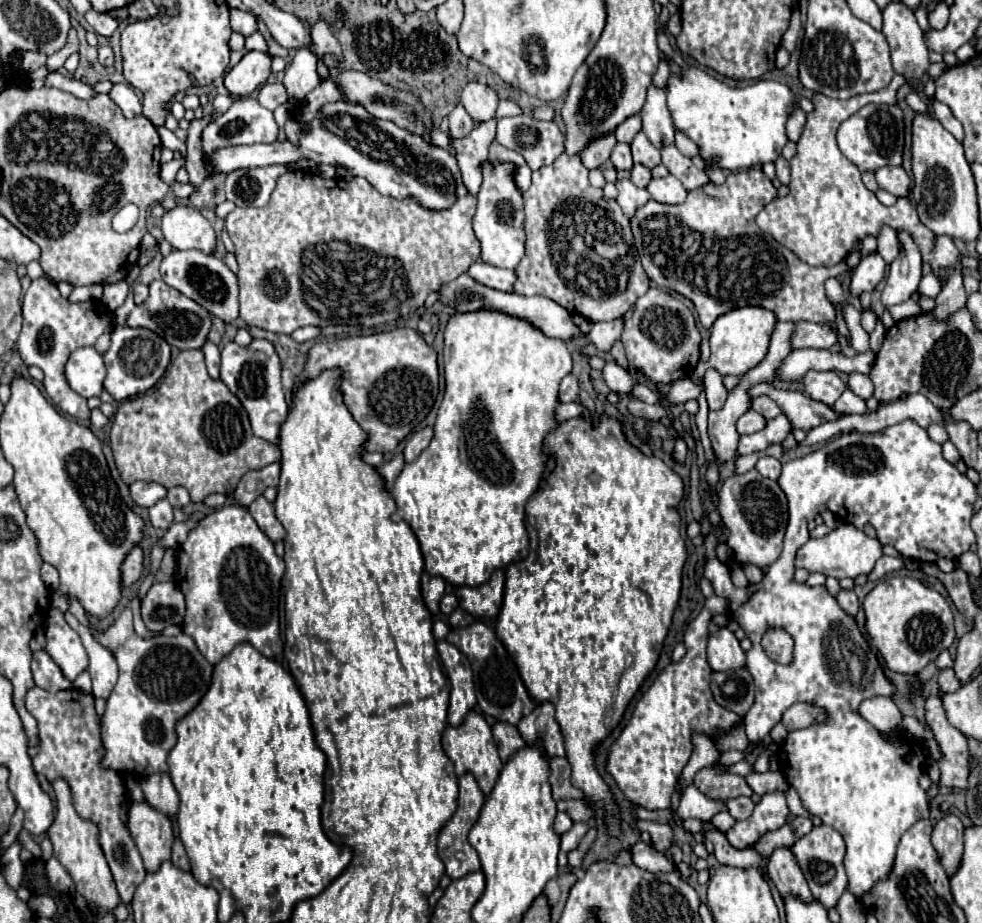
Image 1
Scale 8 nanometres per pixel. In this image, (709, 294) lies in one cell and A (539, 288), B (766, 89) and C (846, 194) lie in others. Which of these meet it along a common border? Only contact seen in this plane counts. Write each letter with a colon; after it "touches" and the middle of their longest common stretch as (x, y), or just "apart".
A: touches (638, 252)
B: touches (744, 168)
C: touches (785, 246)

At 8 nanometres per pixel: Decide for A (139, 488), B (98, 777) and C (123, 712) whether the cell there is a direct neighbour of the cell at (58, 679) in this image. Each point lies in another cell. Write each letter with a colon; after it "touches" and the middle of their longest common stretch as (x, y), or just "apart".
A: apart
B: touches (52, 691)
C: apart

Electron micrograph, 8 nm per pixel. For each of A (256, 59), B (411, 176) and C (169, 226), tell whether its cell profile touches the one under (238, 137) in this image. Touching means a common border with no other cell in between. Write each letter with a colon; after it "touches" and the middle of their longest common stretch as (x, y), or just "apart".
A: touches (244, 96)
B: touches (240, 145)
C: apart

